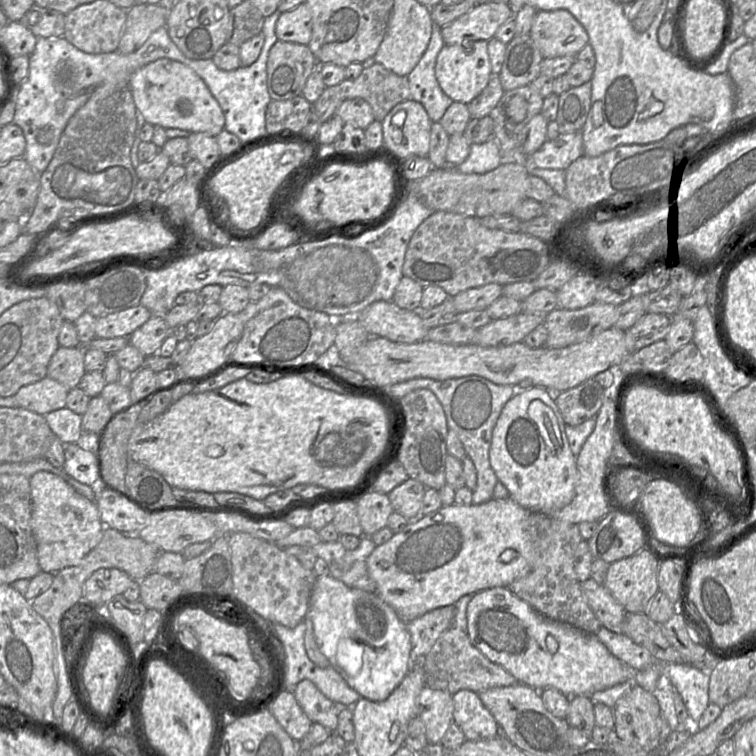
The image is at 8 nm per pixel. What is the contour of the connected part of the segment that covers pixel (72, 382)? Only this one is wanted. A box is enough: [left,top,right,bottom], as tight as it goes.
[47,347,86,390]

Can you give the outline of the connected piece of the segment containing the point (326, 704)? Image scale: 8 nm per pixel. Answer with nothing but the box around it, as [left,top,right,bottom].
[293,680,338,733]

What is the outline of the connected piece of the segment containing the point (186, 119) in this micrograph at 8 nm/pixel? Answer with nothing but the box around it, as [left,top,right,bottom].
[129,58,225,137]

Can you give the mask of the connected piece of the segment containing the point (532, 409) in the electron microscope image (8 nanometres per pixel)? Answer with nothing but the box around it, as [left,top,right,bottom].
[489,386,577,514]

